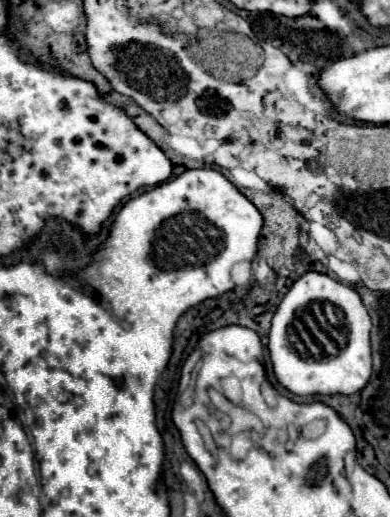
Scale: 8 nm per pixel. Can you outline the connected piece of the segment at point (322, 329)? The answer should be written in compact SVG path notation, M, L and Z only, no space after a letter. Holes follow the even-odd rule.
M309 271L299 277L289 293L283 297L275 311L269 333L269 355L273 371L283 387L295 395L353 395L361 391L372 375L372 350L369 345L371 319L359 297L359 293L341 281L331 279L325 273ZM293 319L303 319L321 347L321 359L301 357L287 337L287 329Z

